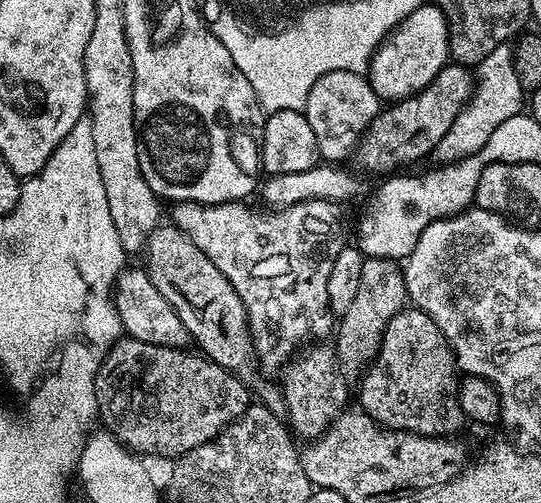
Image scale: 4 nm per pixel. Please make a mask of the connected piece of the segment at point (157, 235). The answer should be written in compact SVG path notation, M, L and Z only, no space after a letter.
M161 223L156 226L154 231L150 231L148 240L142 248L142 255L144 255L142 265L148 271L150 283L154 283L154 287L158 287L158 291L162 291L162 295L170 303L170 307L174 307L178 319L182 319L194 345L196 341L195 348L208 360L218 363L229 373L237 374L241 381L251 382L251 365L252 361L254 362L252 340L248 335L244 304L238 291L234 291L234 287L230 287L230 279L226 279L226 275L222 275L222 271L218 271L218 267L214 267L214 263L210 263L210 259L206 259L206 255L202 255L202 251L198 251L198 247L194 247L192 240L177 225L171 223Z

